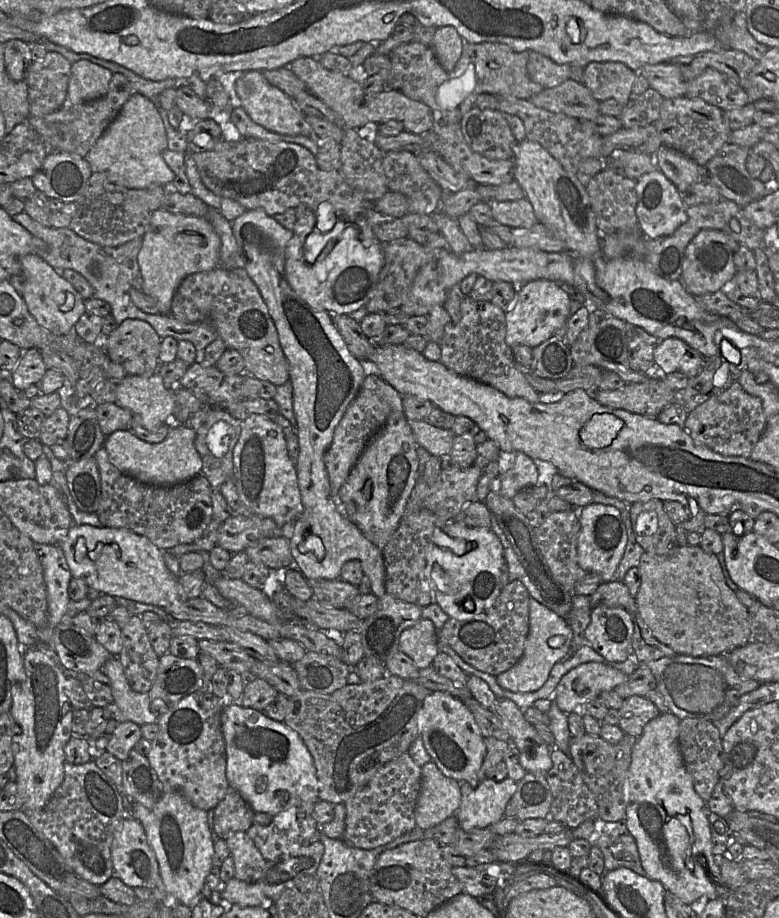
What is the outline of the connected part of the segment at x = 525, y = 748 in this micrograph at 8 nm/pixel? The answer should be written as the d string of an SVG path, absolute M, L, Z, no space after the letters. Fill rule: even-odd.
M499 698L496 714L510 733L511 742L520 752L521 766L527 772L546 774L552 767L551 747L527 721L522 709L510 699Z

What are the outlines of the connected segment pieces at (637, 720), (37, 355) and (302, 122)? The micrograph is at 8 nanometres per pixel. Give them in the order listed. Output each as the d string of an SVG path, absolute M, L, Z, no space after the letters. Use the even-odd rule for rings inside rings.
M633 695L623 700L619 709L619 727L634 737L639 737L644 726L661 713L655 704L645 696Z
M23 350L17 365L10 372L10 381L16 389L23 390L39 383L47 369L40 350Z
M250 70L242 72L236 81L235 92L238 106L243 108L255 123L265 129L283 135L315 137L315 134L305 119L304 113L289 96L271 85L261 71Z

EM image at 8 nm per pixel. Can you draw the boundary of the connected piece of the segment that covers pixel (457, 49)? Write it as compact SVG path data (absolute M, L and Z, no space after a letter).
M442 26L435 30L432 47L442 67L450 72L459 61L465 41L452 26Z

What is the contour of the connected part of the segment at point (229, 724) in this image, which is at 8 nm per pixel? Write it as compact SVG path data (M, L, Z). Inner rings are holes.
M239 703L226 704L221 713L221 729L226 748L226 777L230 788L236 790L256 812L268 813L280 829L290 828L298 820L313 813L318 801L318 778L313 758L297 732L283 722L269 718L264 712L245 708Z

